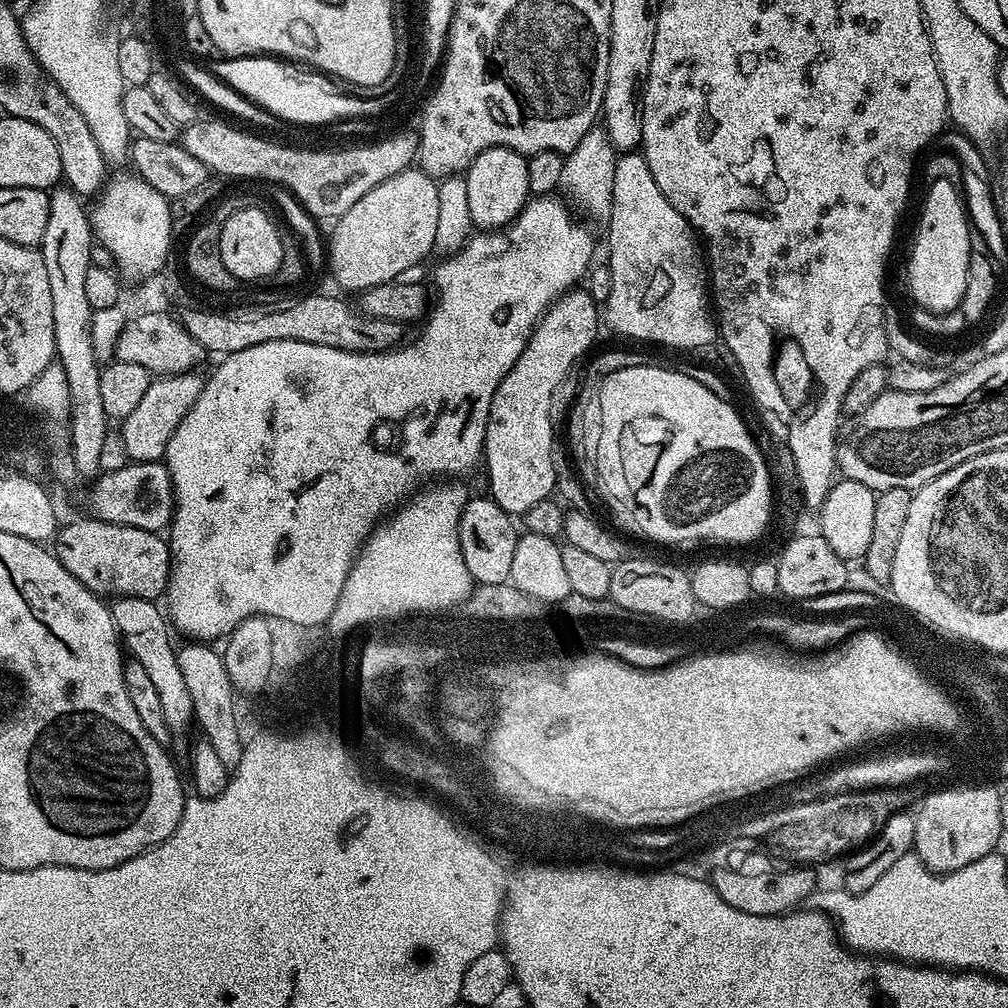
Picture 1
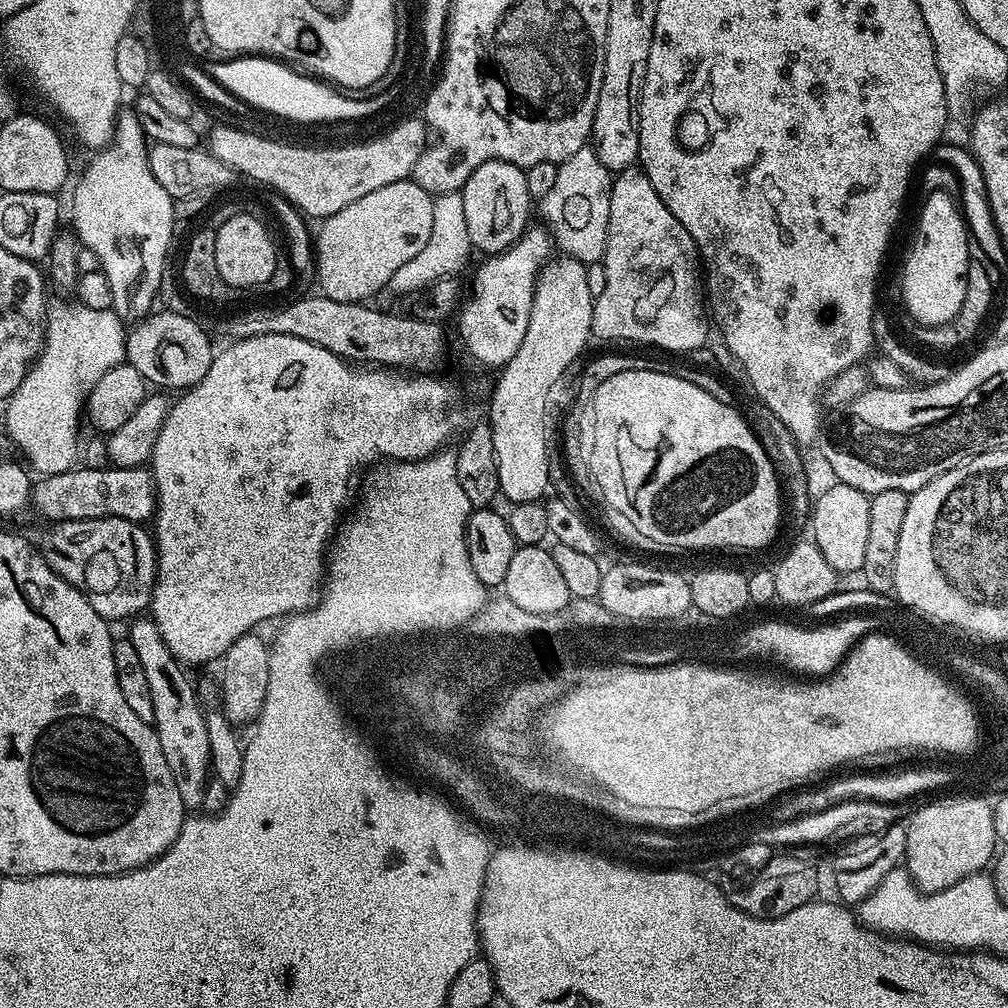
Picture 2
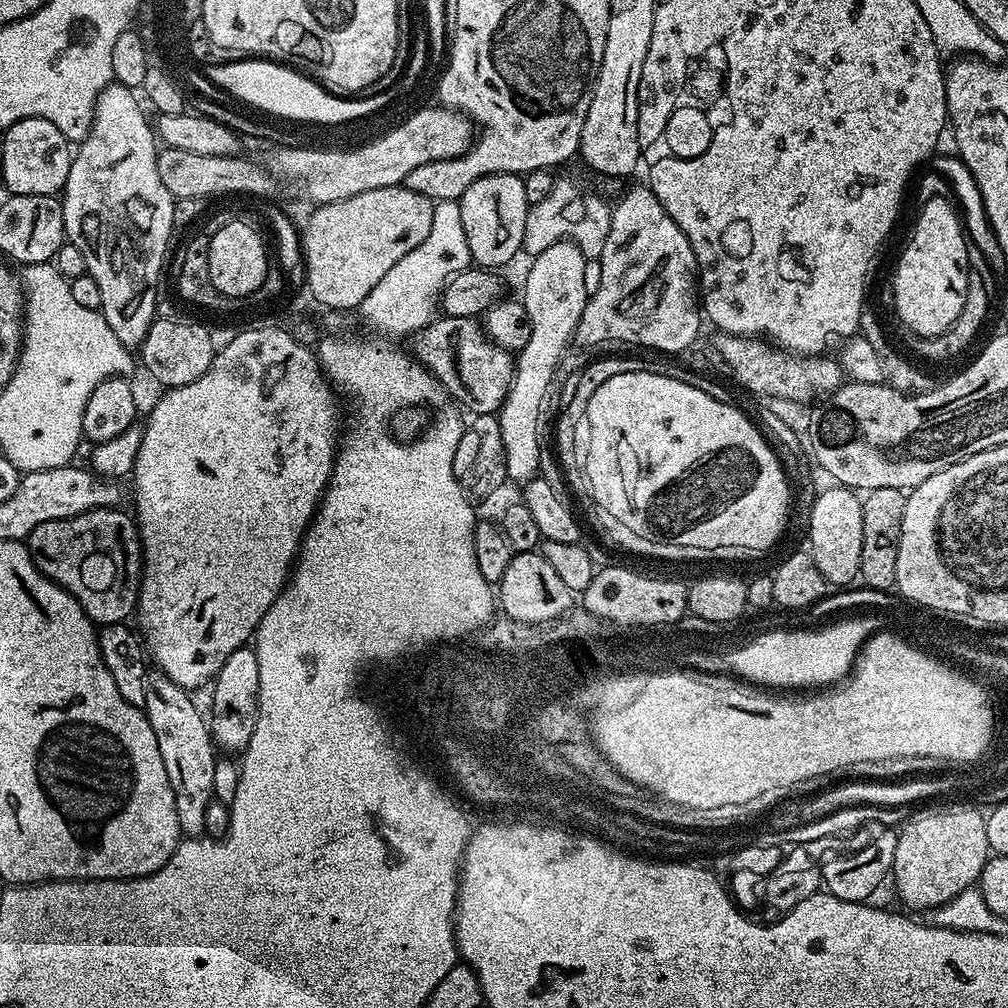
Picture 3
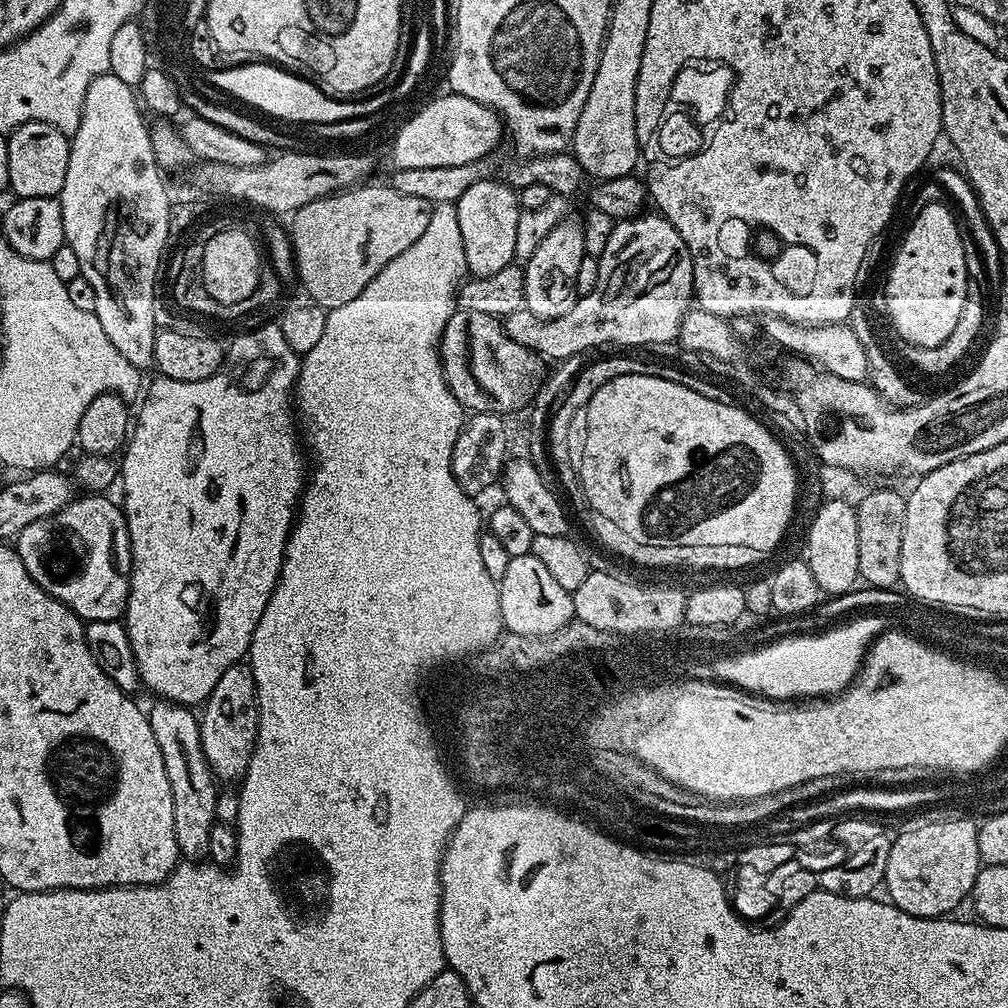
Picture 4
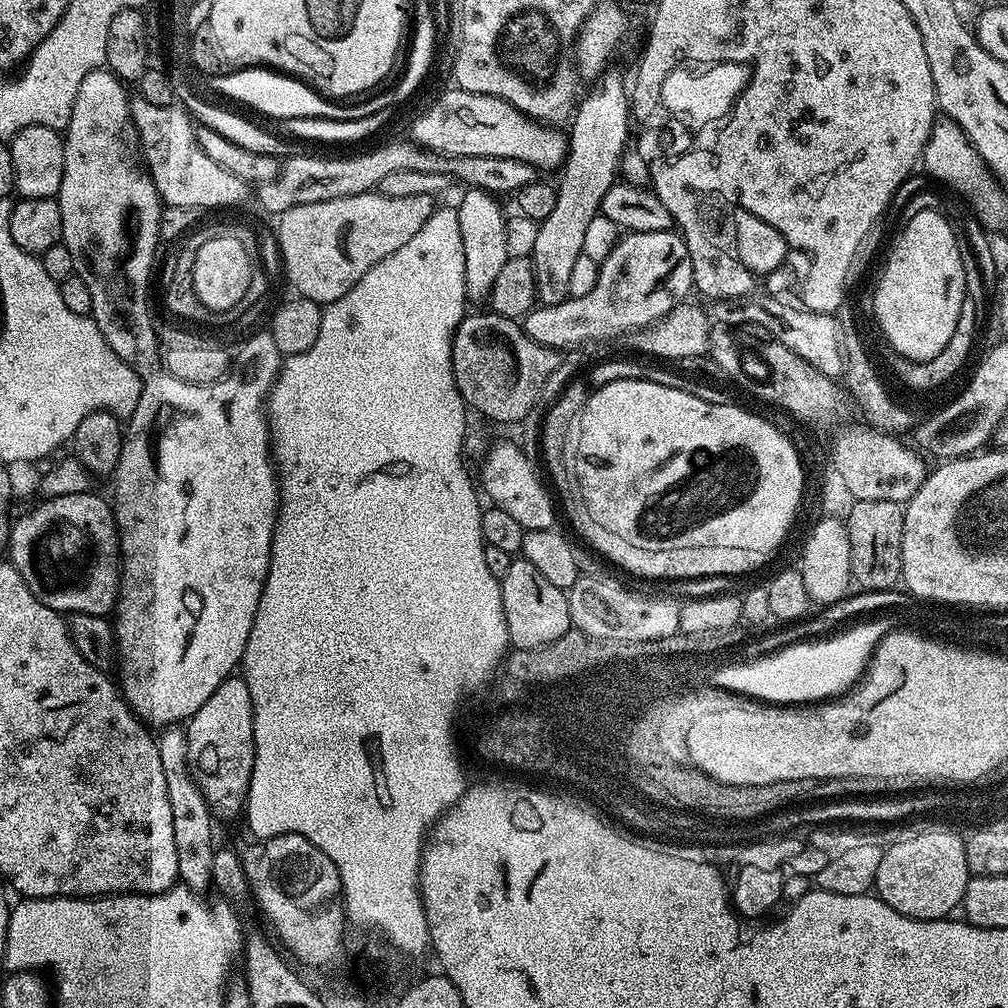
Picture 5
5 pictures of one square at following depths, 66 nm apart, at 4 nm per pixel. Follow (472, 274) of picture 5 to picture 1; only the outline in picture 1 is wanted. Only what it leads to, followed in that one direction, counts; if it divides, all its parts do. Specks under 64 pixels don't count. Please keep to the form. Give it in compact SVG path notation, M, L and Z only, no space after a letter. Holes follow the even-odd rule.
M491 148L478 158L463 173L466 182L468 219L477 229L499 230L508 227L519 216L530 199L526 182L526 157L509 148Z

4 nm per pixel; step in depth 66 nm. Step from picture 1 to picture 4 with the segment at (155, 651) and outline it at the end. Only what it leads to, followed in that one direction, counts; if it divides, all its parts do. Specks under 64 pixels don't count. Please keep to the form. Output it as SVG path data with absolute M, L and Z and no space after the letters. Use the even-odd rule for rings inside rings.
M163 698L155 701L153 708L147 709L150 730L154 730L154 738L158 741L158 750L162 750L163 762L166 767L166 776L169 779L171 798L174 801L174 836L183 857L190 860L203 859L209 848L210 830L216 823L216 802L218 798L218 784L212 775L212 769L202 750L200 737L200 721L197 713L191 707L182 704L173 704L171 700Z

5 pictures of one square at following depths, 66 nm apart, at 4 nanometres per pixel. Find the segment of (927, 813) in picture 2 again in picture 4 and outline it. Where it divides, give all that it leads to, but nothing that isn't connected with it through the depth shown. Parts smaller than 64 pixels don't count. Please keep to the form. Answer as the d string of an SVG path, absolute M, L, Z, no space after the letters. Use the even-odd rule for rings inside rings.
M936 820L933 824L924 824L921 828L912 828L900 837L895 837L890 846L890 862L886 862L886 874L883 887L888 888L887 899L908 912L912 916L927 916L929 918L944 918L960 903L967 901L972 895L972 887L978 878L982 861L978 854L977 821L948 820L943 824Z

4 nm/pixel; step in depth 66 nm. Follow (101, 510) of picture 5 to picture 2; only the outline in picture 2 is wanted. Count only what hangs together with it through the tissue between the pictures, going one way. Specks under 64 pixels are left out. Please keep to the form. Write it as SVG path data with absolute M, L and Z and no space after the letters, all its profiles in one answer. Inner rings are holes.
M90 518L89 520L57 520L44 536L44 541L38 544L45 562L70 586L74 586L109 622L115 620L127 621L137 617L140 612L152 603L152 591L156 585L156 541L153 533L147 527L137 527L133 521L122 518Z

